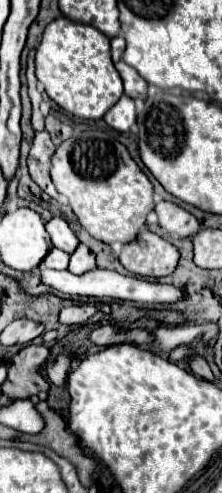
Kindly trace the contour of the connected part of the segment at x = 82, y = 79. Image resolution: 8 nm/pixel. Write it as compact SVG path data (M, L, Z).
M60 17L46 27L36 49L36 77L52 101L80 119L102 119L124 95L122 79L110 57L110 39L96 27L66 17Z

